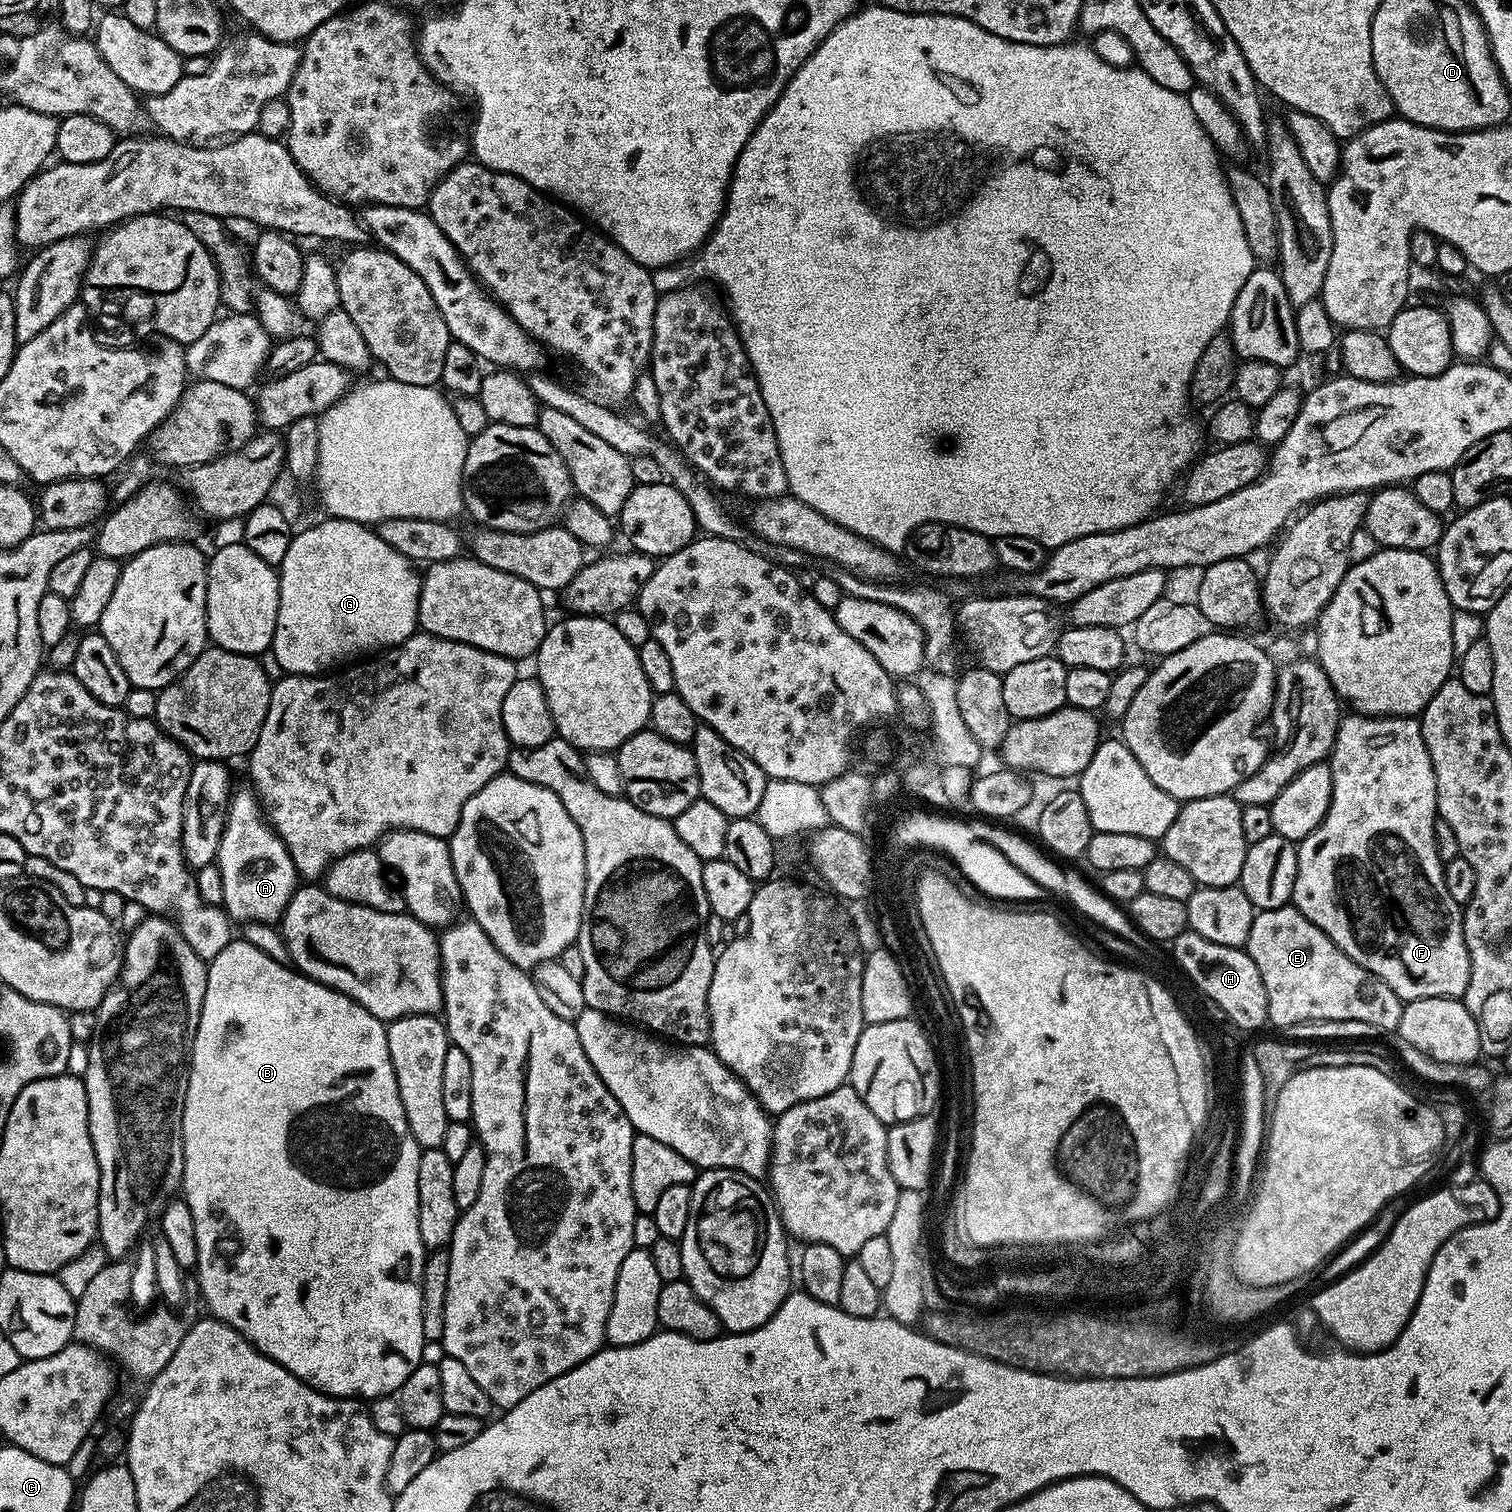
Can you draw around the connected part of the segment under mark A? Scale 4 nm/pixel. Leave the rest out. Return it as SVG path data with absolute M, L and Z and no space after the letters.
M237 787L230 797L214 863L221 872L225 895L222 907L233 921L272 924L283 917L284 907L296 893L298 873L288 847L265 819L251 787Z

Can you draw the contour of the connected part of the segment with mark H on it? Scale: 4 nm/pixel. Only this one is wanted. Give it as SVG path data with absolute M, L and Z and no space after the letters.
M1194 931L1178 934L1178 938L1171 941L1172 956L1176 964L1209 996L1211 1003L1222 1004L1236 1020L1247 1029L1255 1027L1263 1029L1268 1024L1268 1003L1266 1002L1266 986L1262 986L1262 974L1258 974L1258 966L1254 966L1254 958L1250 958L1244 948L1234 946L1218 946L1218 942L1210 942L1210 938L1202 938L1202 934Z

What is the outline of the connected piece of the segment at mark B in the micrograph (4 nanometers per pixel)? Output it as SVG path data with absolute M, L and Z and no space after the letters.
M233 939L232 943L226 946L226 950L222 950L222 954L218 954L208 964L206 998L202 1002L198 1030L190 1049L186 1102L182 1110L182 1142L184 1143L182 1198L190 1206L190 1214L194 1218L194 1238L198 1238L198 1258L194 1275L200 1283L200 1292L204 1295L209 1310L212 1311L209 1312L211 1319L226 1322L231 1328L238 1330L238 1334L242 1334L258 1351L266 1354L266 1358L278 1362L286 1370L290 1370L294 1378L306 1382L314 1390L324 1392L328 1396L359 1398L361 1401L370 1402L376 1396L391 1396L399 1393L406 1378L409 1378L422 1362L422 1346L425 1342L422 1334L422 1270L426 1249L422 1242L422 1234L418 1234L418 1162L422 1149L420 1143L414 1138L414 1134L410 1134L410 1126L406 1122L406 1110L402 1106L402 1094L398 1094L398 1078L394 1074L394 1066L390 1058L388 1029L385 1021L374 1018L370 1010L366 1010L346 994L312 980L287 963L276 961L247 940Z

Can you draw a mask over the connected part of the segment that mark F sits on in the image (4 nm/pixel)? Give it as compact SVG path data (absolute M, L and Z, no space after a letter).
M1359 714L1345 715L1338 726L1336 745L1332 748L1330 763L1332 766L1332 797L1330 810L1326 810L1326 818L1311 832L1306 839L1299 841L1298 874L1294 878L1294 890L1291 903L1314 926L1318 926L1340 949L1358 966L1370 970L1402 1001L1418 998L1438 998L1445 996L1451 1000L1463 997L1466 986L1470 982L1470 954L1464 937L1464 914L1462 905L1450 898L1450 890L1446 890L1444 877L1445 861L1440 859L1436 848L1436 783L1434 782L1434 766L1430 762L1430 754L1426 750L1426 742L1422 738L1420 721L1415 716L1361 716Z

